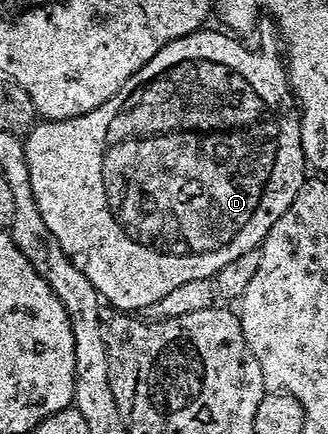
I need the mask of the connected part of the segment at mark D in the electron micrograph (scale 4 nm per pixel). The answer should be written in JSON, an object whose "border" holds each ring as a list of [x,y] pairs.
{"border":[[[200,27],[189,35],[165,43],[165,47],[161,47],[161,51],[157,51],[157,55],[153,55],[153,59],[149,59],[149,63],[140,67],[132,77],[125,79],[122,87],[108,101],[101,103],[101,107],[64,121],[43,119],[32,125],[25,134],[27,142],[23,141],[21,145],[27,164],[27,184],[45,227],[73,267],[93,283],[100,298],[120,311],[142,311],[149,303],[161,299],[161,295],[173,291],[173,287],[181,287],[181,283],[189,283],[189,279],[214,278],[221,267],[233,263],[237,255],[258,250],[273,223],[285,215],[289,203],[293,203],[297,191],[305,184],[299,123],[292,110],[291,113],[287,110],[287,104],[292,104],[293,98],[284,64],[265,53],[254,53],[241,42],[231,41],[207,28]]]}

